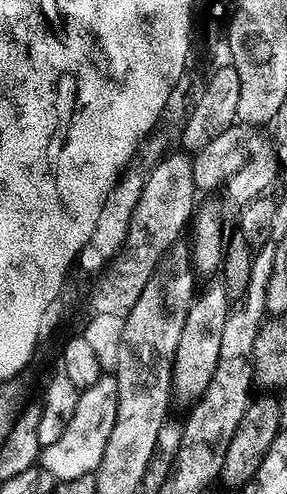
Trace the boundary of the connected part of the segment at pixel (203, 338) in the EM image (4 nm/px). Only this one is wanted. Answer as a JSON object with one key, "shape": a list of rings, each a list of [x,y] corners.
{"shape":[[[216,284],[205,298],[197,297],[188,309],[186,324],[182,324],[182,336],[178,336],[178,352],[172,365],[172,396],[185,408],[199,402],[206,388],[210,388],[210,378],[214,376],[214,368],[218,368],[218,352],[222,348],[222,332],[226,329],[229,313],[228,293],[220,284]]]}

